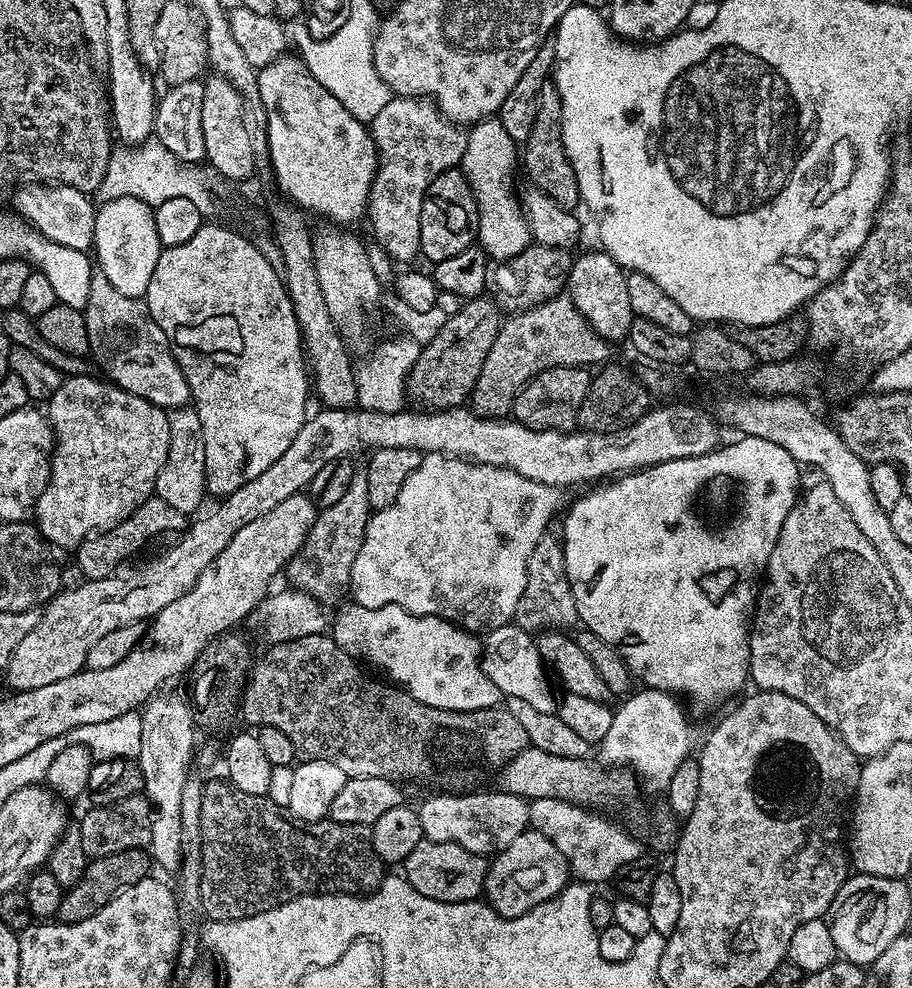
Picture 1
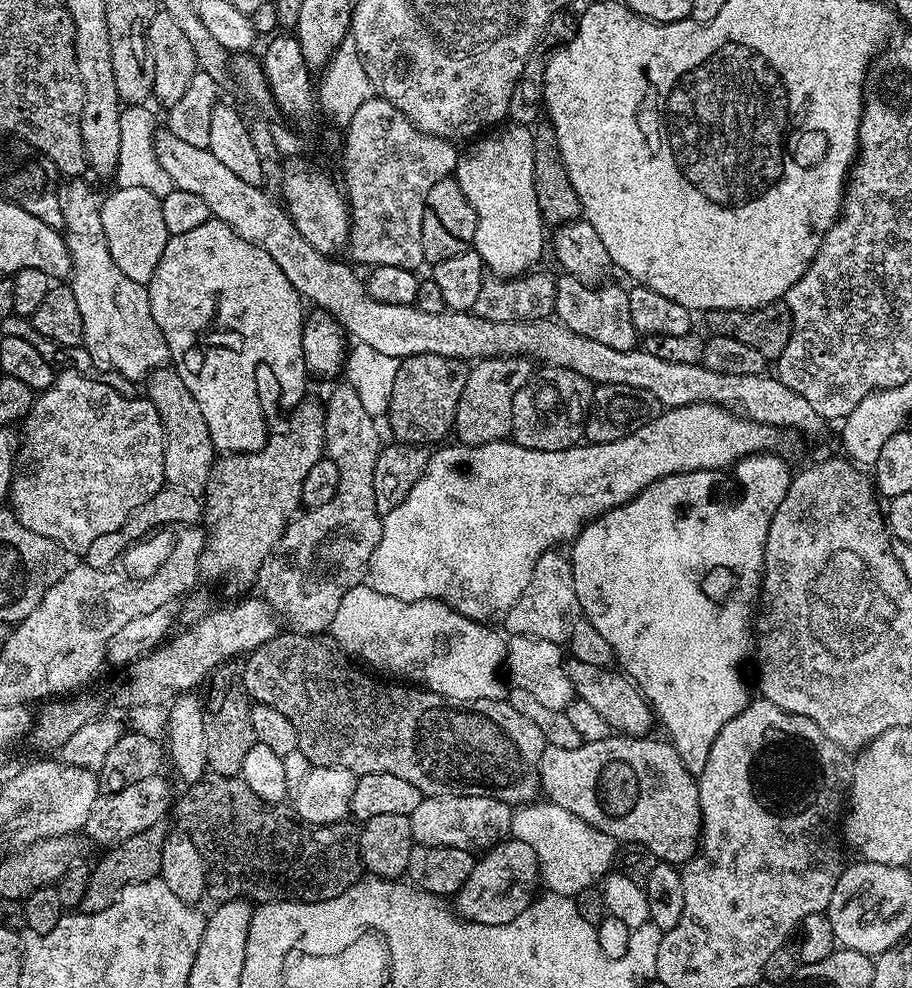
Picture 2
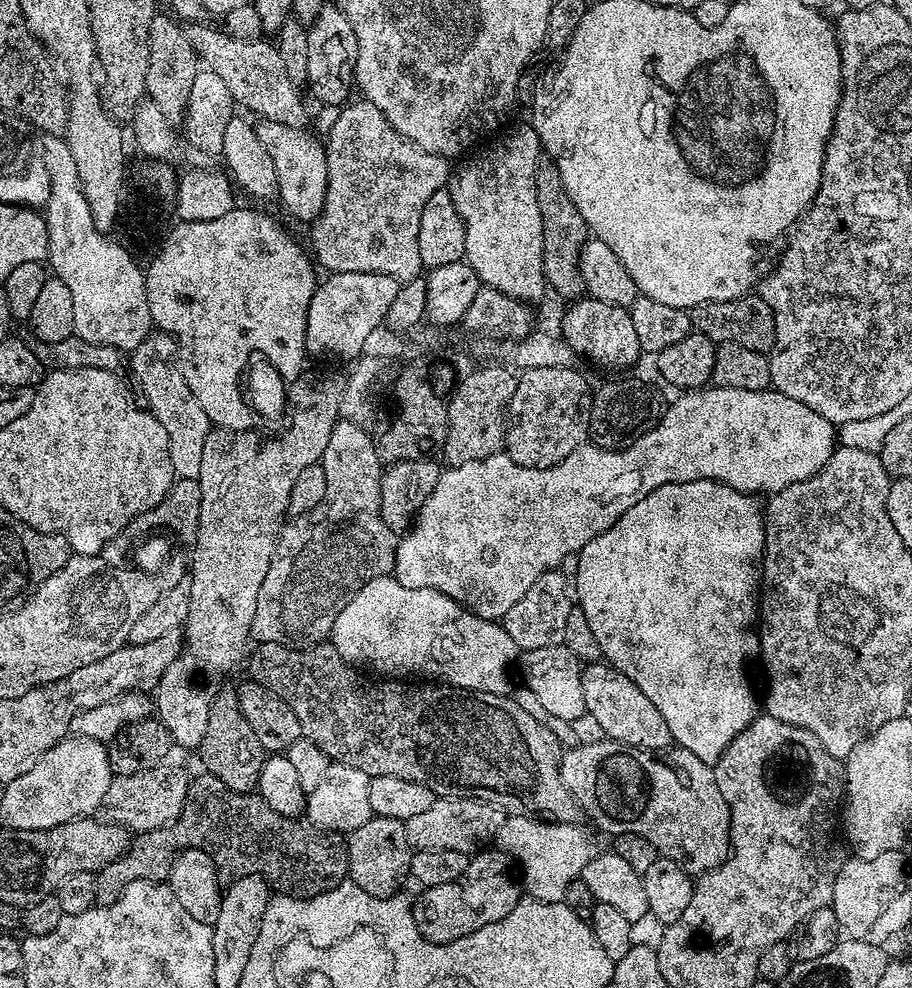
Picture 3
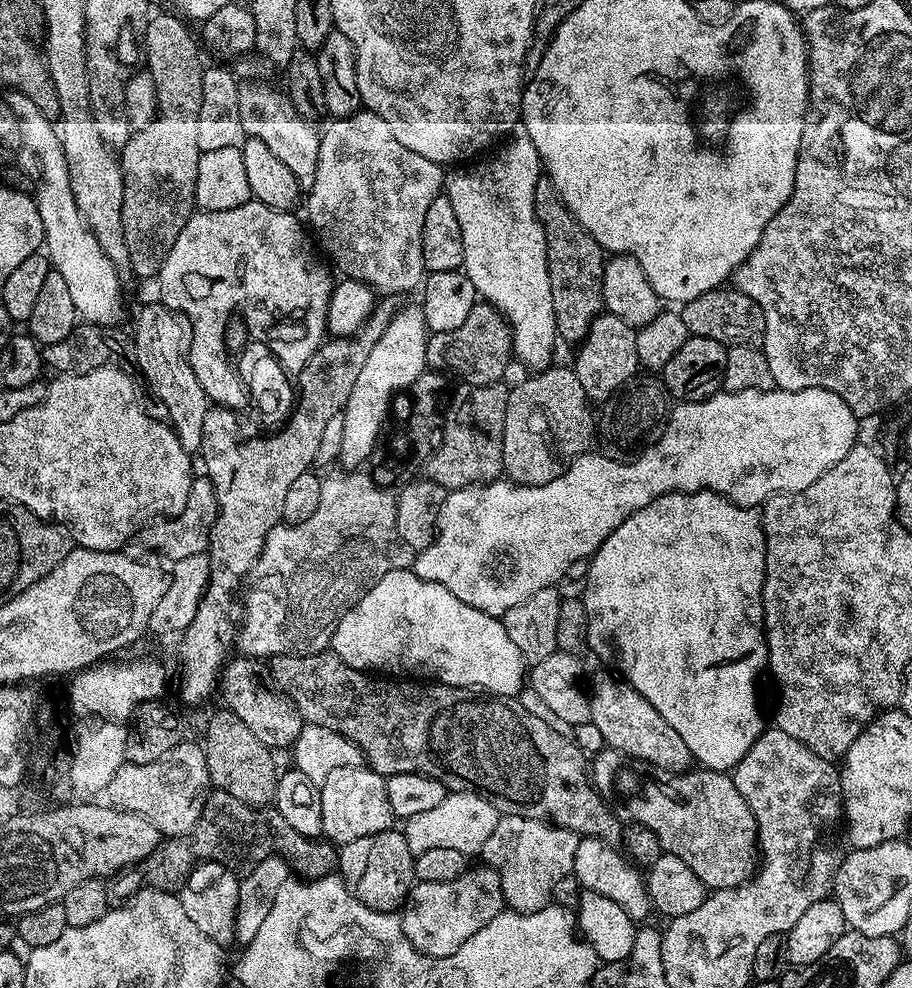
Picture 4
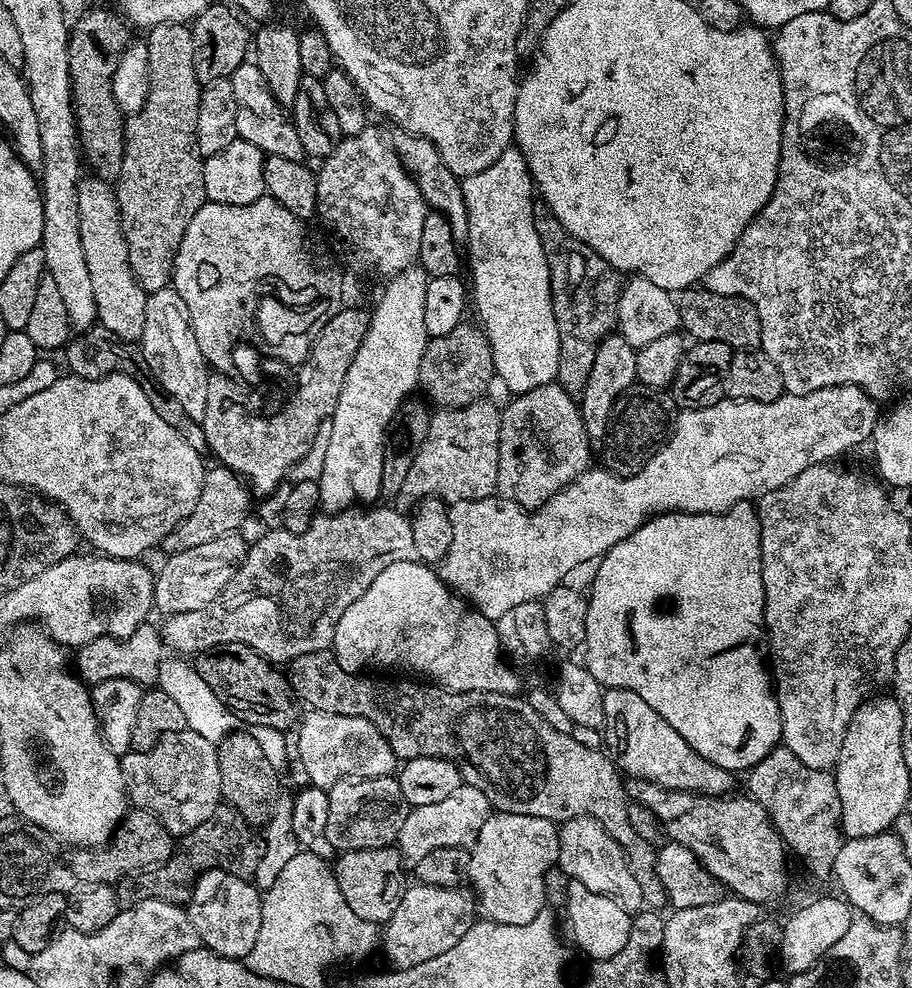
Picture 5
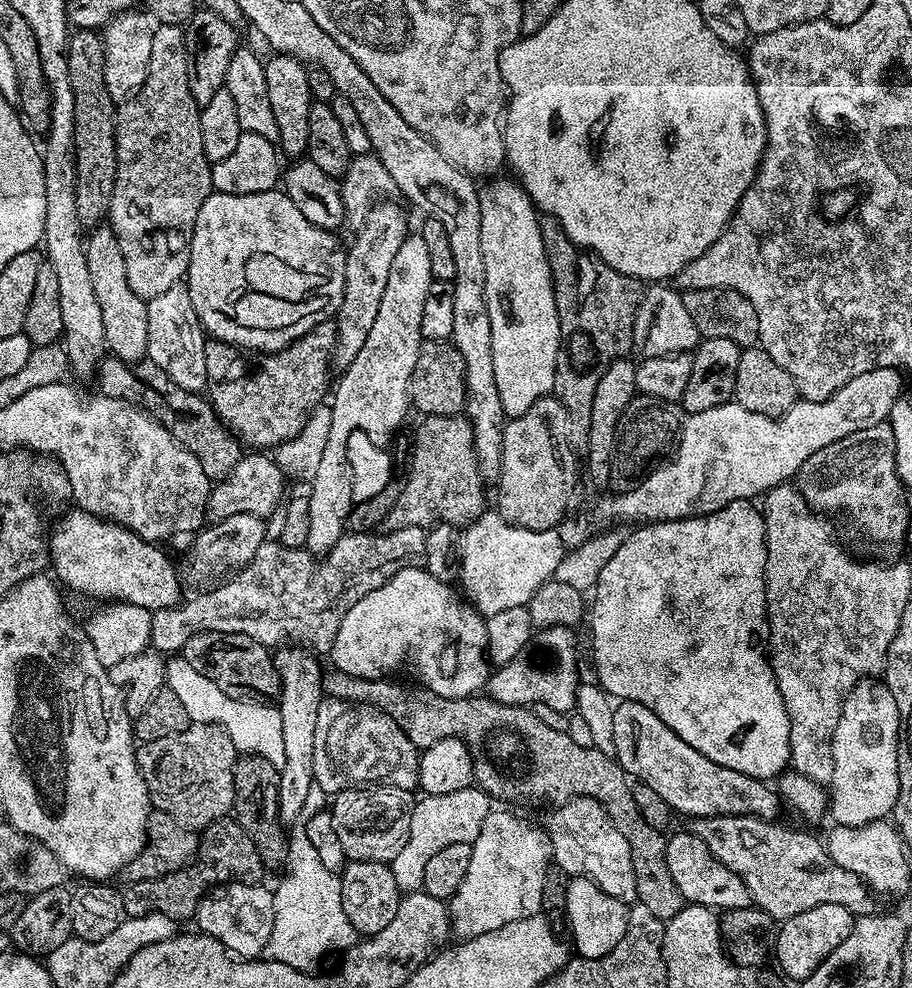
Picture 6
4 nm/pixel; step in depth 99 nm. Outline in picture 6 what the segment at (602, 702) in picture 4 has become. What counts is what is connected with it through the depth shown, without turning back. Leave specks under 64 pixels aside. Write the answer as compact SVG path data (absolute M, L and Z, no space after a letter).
M621 700L614 707L614 759L632 780L646 782L657 794L672 807L673 813L680 812L687 818L701 816L757 816L763 820L776 820L782 812L782 804L778 799L775 787L769 786L758 778L750 778L750 774L738 774L738 770L729 770L726 766L718 766L718 762L710 762L706 754L694 750L694 746L686 746L654 710L642 706L633 700Z

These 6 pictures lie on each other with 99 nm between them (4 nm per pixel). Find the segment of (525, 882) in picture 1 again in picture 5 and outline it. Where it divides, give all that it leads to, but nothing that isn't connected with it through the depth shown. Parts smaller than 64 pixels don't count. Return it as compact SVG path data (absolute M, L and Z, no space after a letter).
M421 882L413 883L413 885L413 888L412 885L405 887L404 894L398 902L398 910L394 910L394 914L382 928L384 956L389 960L389 965L393 969L417 966L418 963L430 962L430 958L438 958L438 954L446 954L446 950L458 946L462 934L466 934L466 930L471 928L478 920L476 898L467 887L453 886L443 888L442 886Z

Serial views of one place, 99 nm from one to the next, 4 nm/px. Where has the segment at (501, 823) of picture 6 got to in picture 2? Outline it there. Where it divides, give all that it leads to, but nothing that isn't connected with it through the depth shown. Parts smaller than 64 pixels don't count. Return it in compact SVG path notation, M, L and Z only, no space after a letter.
M533 802L517 807L512 814L511 835L533 848L540 863L543 887L559 896L575 898L582 890L603 881L618 860L618 841L614 837L582 822L582 818L557 804Z

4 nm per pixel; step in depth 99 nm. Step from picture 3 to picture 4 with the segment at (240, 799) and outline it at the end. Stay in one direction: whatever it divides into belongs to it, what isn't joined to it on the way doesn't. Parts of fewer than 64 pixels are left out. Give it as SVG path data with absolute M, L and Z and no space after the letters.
M216 790L209 795L196 825L184 836L161 839L160 847L143 860L142 869L144 868L144 876L148 879L145 881L151 887L176 890L183 884L185 878L188 877L188 873L196 867L198 862L213 860L233 870L247 870L253 868L255 864L262 862L268 856L279 854L285 858L292 858L295 852L300 852L299 875L305 880L316 880L319 876L331 876L337 871L337 845L324 838L300 836L298 830L294 830L294 826L290 826L286 822L286 818L282 818L282 814L276 812L275 807L238 802L238 798L234 798L229 792Z

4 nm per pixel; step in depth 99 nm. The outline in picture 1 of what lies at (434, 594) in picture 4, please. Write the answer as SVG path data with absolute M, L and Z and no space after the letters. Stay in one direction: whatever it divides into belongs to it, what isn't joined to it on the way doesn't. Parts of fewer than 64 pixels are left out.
M352 602L349 603L349 608L344 608L340 613L335 613L334 625L331 627L331 635L334 637L337 644L341 648L346 649L347 652L355 653L361 661L369 660L372 664L377 664L381 668L383 675L387 677L391 683L401 687L405 692L408 692L417 700L422 702L426 706L434 706L435 708L441 708L442 710L482 710L483 708L495 708L501 703L502 693L498 686L487 676L484 672L484 666L482 663L482 644L479 639L471 632L465 632L459 624L452 623L451 620L444 620L440 616L419 616L410 611L409 608L403 608L397 604L391 604L390 606L382 606L381 608L367 608L361 604Z

